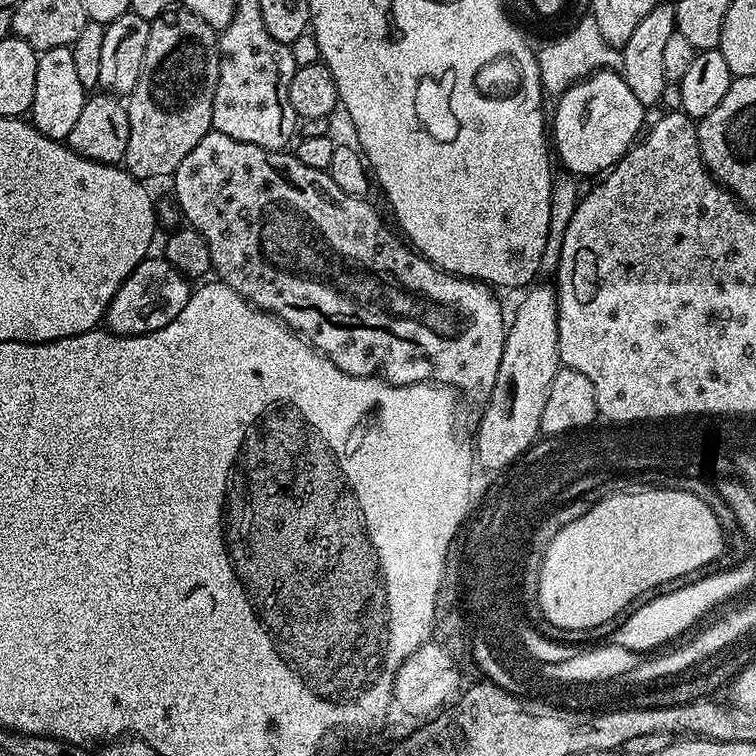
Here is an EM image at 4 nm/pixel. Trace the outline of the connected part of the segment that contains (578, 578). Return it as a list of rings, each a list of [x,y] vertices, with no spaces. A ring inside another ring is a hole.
[[[649,486],[643,490],[613,492],[605,500],[596,500],[576,514],[581,516],[573,515],[554,535],[544,552],[540,574],[536,578],[536,597],[542,614],[551,624],[566,630],[602,626],[602,622],[610,622],[610,618],[627,610],[630,602],[640,600],[643,592],[651,593],[656,590],[651,588],[659,584],[683,581],[696,574],[691,572],[714,563],[724,552],[724,532],[712,509],[711,503],[677,486]]]

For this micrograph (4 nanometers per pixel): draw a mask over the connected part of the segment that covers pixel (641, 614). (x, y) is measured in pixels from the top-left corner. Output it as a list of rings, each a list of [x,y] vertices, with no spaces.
[[[737,563],[725,572],[716,572],[713,576],[706,577],[705,580],[695,580],[688,582],[693,582],[693,584],[685,583],[683,586],[673,587],[668,590],[673,590],[673,592],[668,592],[665,596],[653,595],[651,597],[653,600],[649,604],[641,603],[637,612],[628,612],[624,616],[622,626],[615,634],[614,643],[618,646],[626,646],[626,650],[647,654],[651,648],[656,648],[659,644],[666,643],[667,640],[674,639],[675,641],[684,635],[685,624],[689,624],[689,620],[708,614],[708,605],[712,604],[712,601],[728,596],[729,592],[735,594],[735,590],[748,584],[748,568],[743,568]]]

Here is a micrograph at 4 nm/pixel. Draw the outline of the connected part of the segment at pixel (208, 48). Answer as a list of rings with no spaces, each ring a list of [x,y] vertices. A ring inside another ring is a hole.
[[[176,6],[151,21],[150,38],[146,38],[146,54],[142,58],[142,74],[138,74],[138,86],[134,86],[134,90],[126,97],[130,142],[126,146],[122,164],[129,176],[135,176],[140,182],[156,180],[159,176],[171,177],[182,158],[186,158],[186,154],[190,154],[190,150],[202,142],[205,134],[213,131],[212,107],[219,65],[217,29],[202,22],[198,14]]]

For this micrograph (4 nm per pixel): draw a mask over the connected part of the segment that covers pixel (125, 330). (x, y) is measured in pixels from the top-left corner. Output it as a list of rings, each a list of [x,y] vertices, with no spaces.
[[[146,258],[137,264],[133,272],[121,280],[118,290],[113,294],[108,311],[104,314],[103,323],[107,331],[115,336],[141,336],[147,332],[166,326],[186,306],[190,295],[190,281],[183,276],[170,261],[163,258]]]

